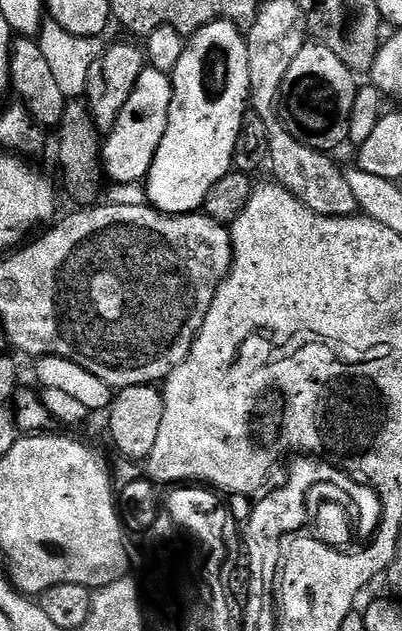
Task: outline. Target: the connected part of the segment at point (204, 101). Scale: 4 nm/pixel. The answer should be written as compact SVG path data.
M218 19L195 32L170 77L173 101L165 137L145 180L146 202L166 215L189 215L202 208L221 177L232 171L237 133L249 111L249 49L240 24Z

